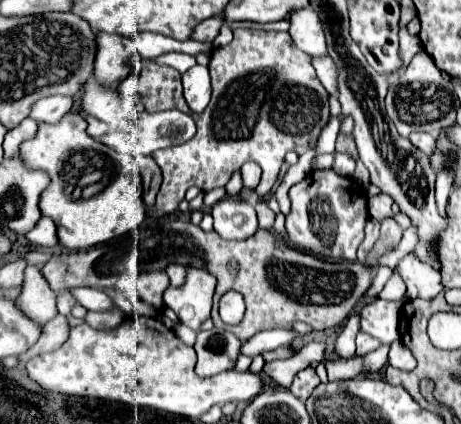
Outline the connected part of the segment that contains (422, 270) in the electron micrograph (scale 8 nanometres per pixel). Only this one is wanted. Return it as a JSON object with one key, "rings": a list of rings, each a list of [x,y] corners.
{"rings":[[[408,253],[404,259],[400,259],[394,269],[408,287],[408,291],[404,295],[406,301],[416,299],[416,297],[434,299],[438,293],[444,291],[440,273],[434,267],[420,263],[420,259],[414,253]]]}

